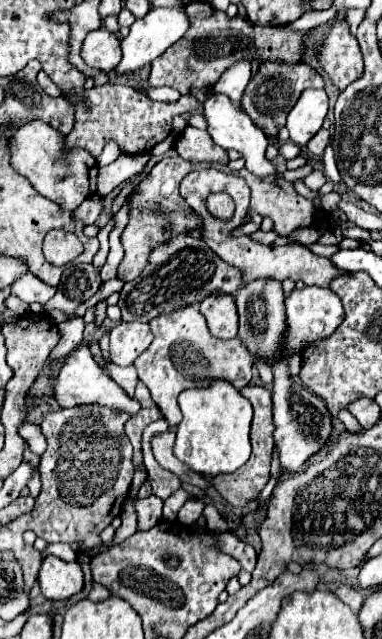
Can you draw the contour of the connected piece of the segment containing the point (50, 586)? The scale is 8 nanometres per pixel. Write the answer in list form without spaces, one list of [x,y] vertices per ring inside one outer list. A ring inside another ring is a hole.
[[[47,555],[37,575],[41,595],[45,599],[69,599],[83,587],[83,573],[79,563],[65,563],[59,557]]]

